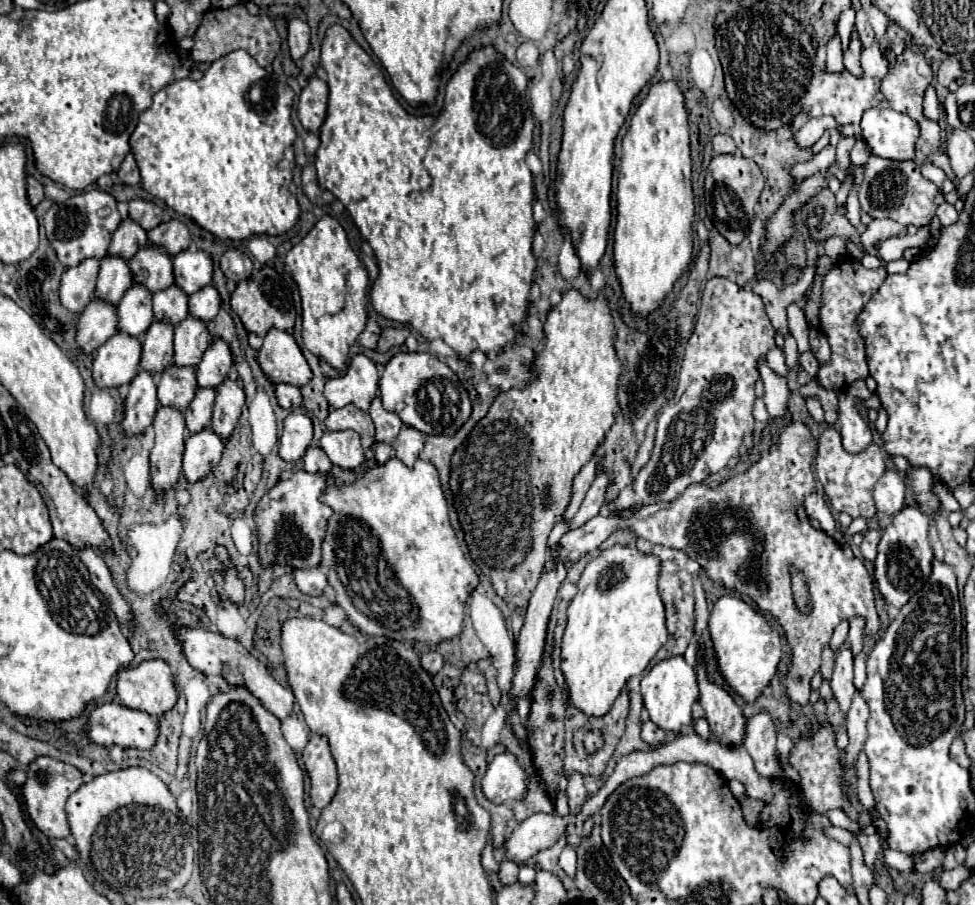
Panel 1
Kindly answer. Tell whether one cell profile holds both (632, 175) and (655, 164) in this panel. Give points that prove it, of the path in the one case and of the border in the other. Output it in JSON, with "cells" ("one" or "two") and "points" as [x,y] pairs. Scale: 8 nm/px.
{"cells":"one","points":[[633,176]]}

